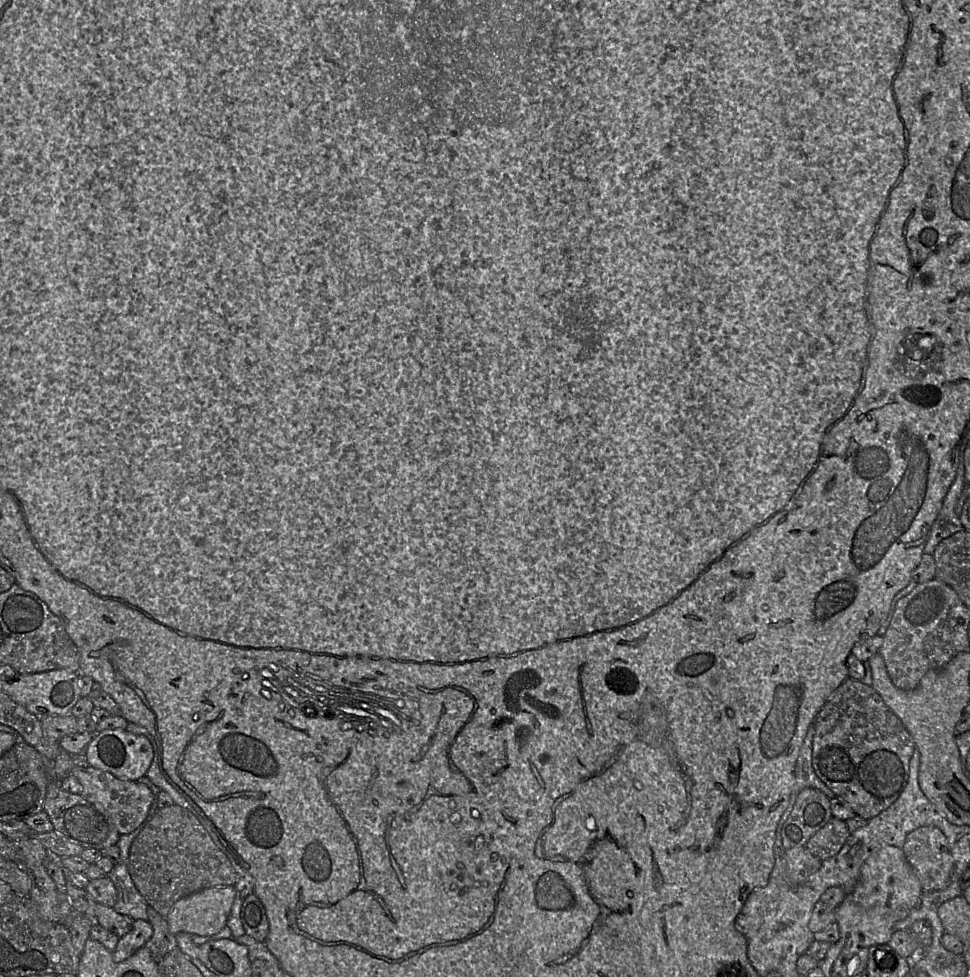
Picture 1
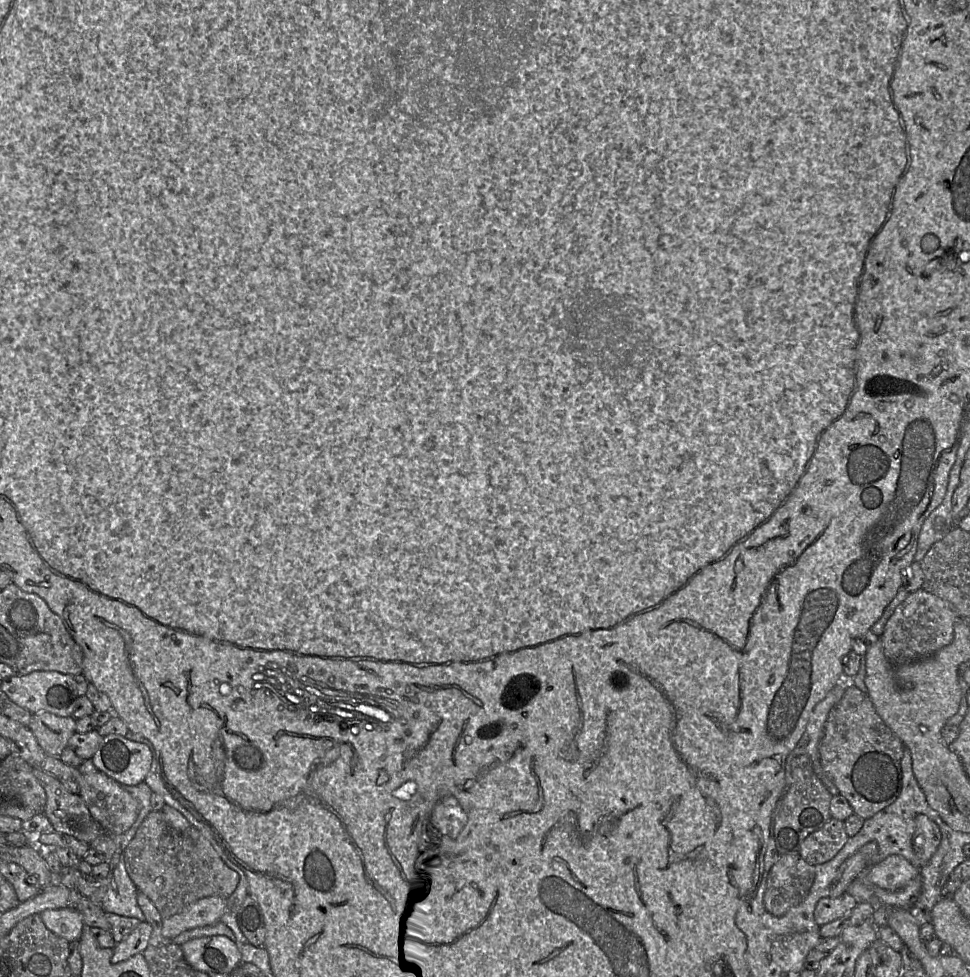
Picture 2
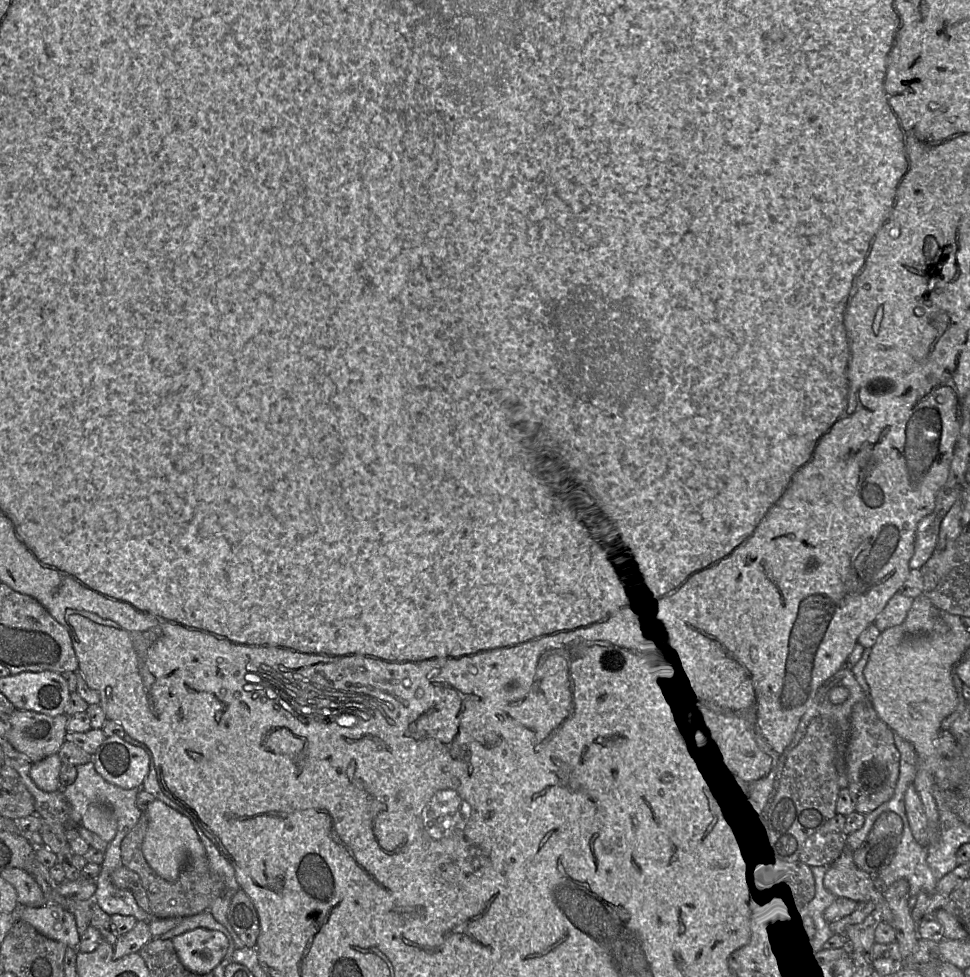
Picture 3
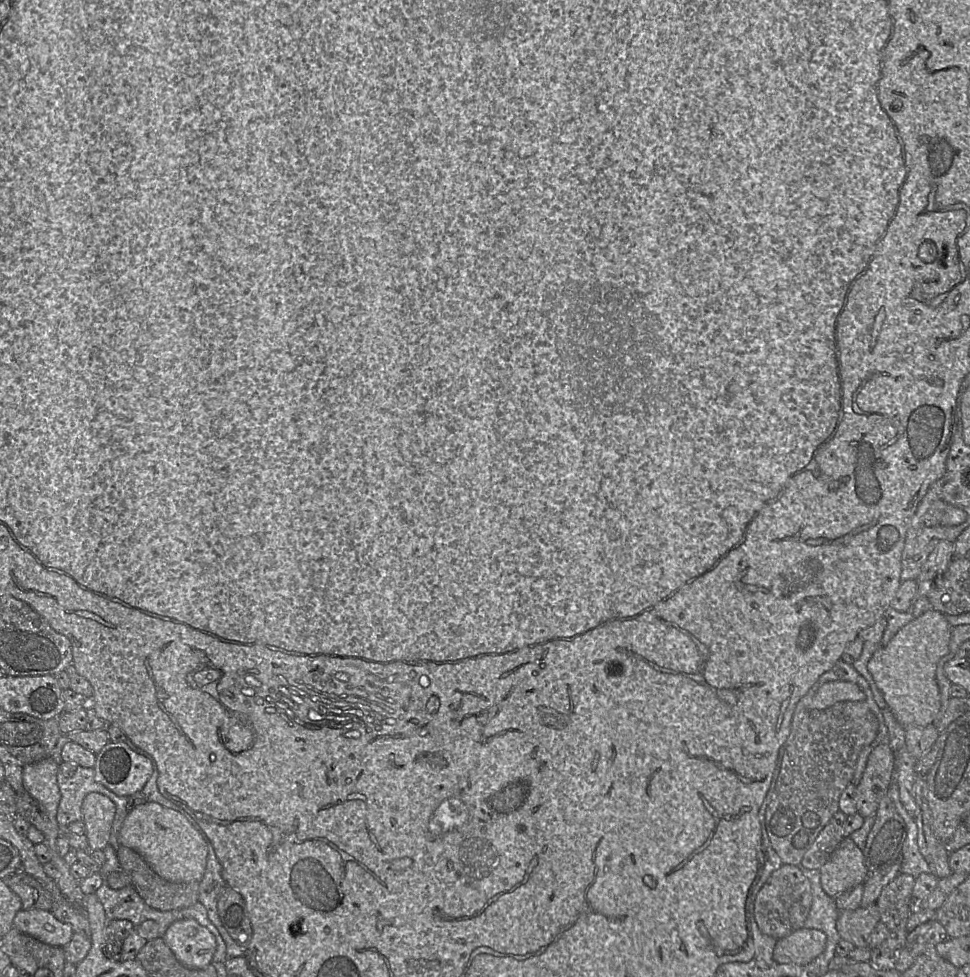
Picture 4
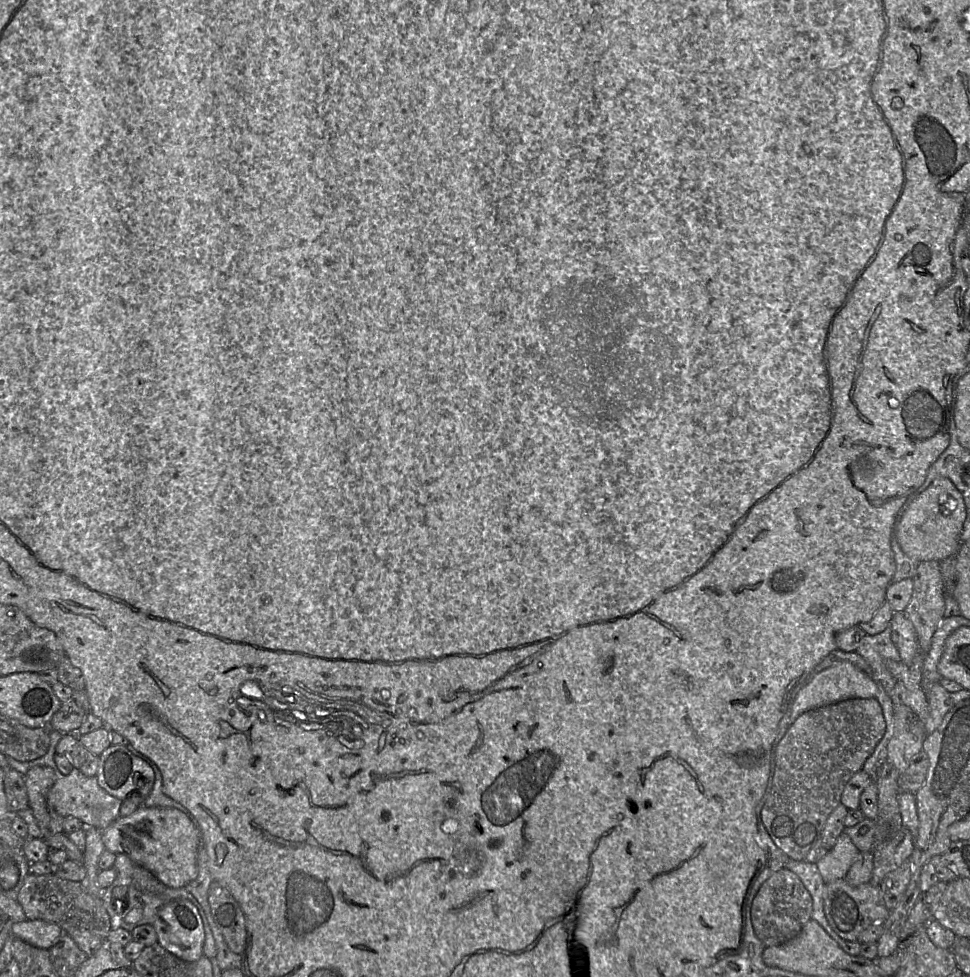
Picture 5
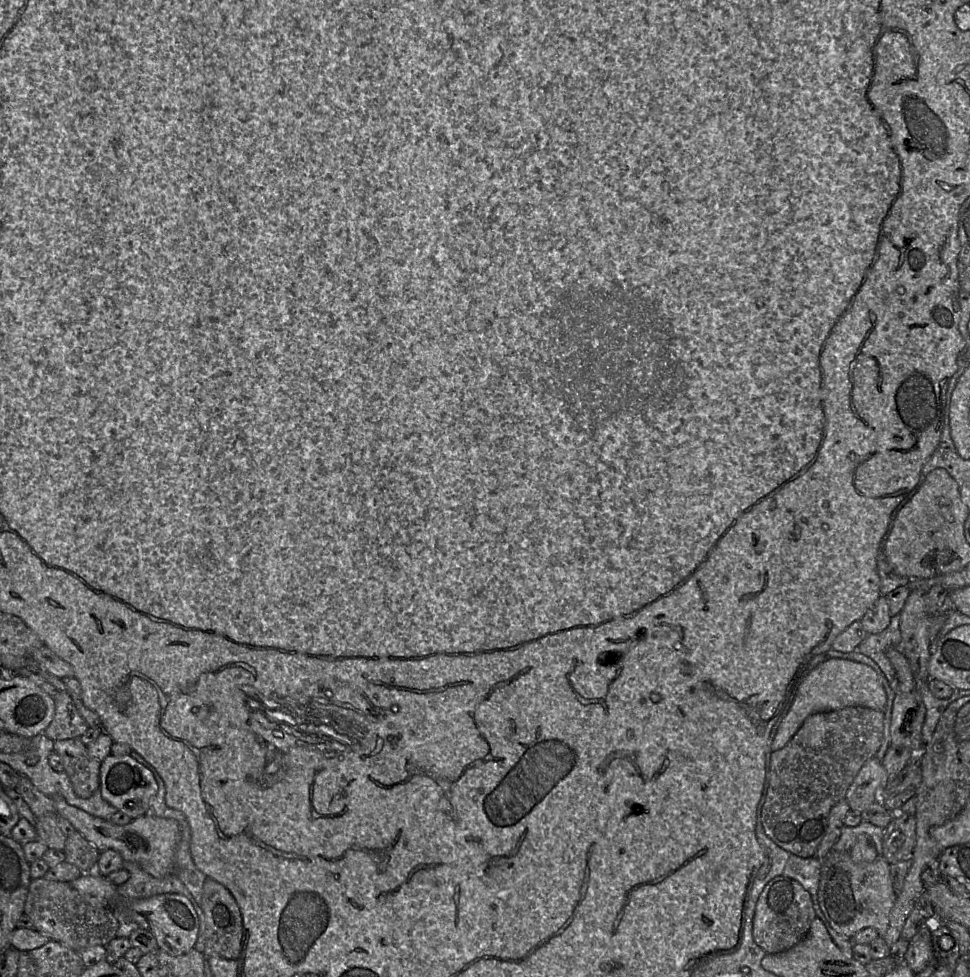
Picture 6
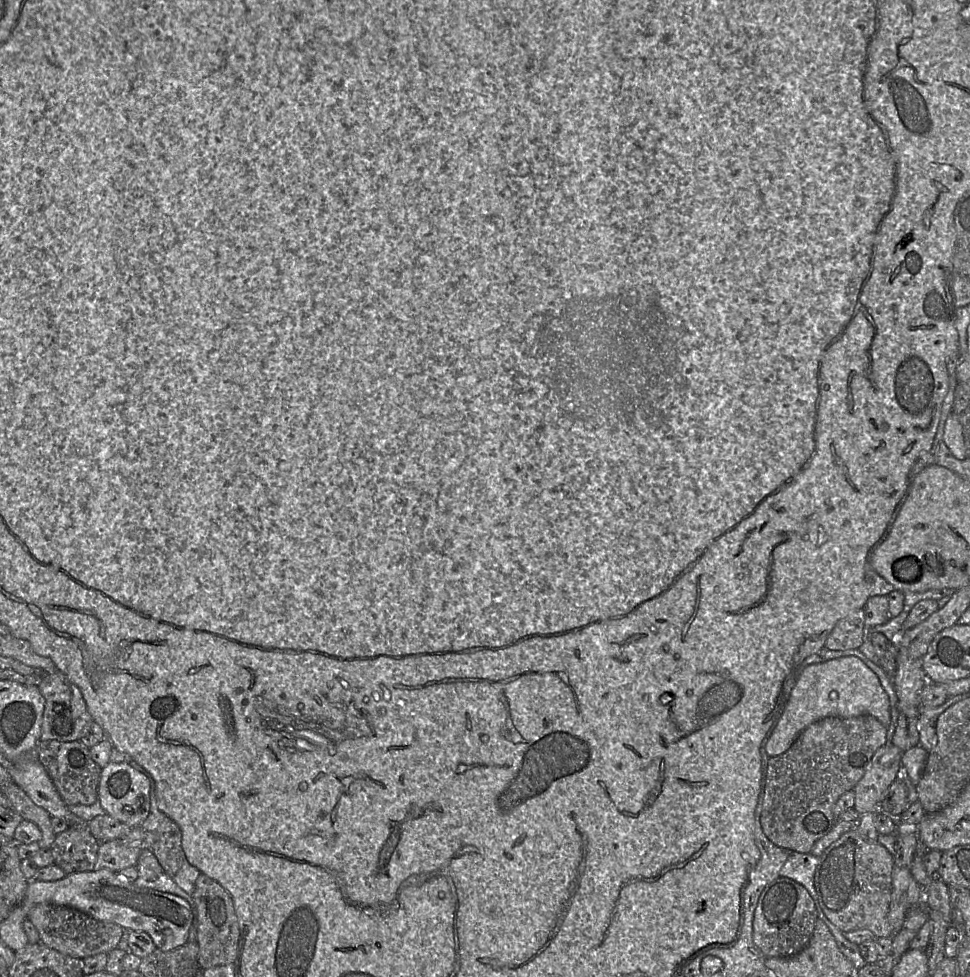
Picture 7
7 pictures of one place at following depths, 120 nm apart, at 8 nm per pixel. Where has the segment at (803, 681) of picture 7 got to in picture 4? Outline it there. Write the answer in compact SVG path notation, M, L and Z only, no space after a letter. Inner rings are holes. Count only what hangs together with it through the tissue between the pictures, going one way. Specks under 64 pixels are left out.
M829 681L818 688L808 709L825 709L839 702L858 702L865 698L863 690L854 683Z

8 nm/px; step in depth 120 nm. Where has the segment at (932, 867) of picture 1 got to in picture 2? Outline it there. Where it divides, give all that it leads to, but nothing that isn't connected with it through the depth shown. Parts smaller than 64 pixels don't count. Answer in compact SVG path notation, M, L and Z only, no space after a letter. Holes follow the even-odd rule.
M926 815L915 817L916 829L912 837L912 846L918 860L918 869L923 867L936 852L940 842L939 827Z

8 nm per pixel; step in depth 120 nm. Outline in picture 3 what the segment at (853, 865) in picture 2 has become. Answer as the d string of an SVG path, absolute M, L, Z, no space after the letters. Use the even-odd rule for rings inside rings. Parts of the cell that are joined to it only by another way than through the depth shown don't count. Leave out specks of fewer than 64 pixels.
M891 811L882 813L863 843L853 851L855 865L876 878L890 864L902 831L903 821L899 815Z

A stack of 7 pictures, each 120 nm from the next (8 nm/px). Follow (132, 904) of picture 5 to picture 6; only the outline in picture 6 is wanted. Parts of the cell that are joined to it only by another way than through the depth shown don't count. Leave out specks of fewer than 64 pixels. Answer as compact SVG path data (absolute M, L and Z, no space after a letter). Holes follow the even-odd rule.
M124 861L123 869L129 872L130 877L125 883L117 886L117 898L112 907L113 915L119 922L117 937L129 938L132 932L139 928L129 916L129 905L133 901L159 894L180 894L186 897L193 907L197 904L193 895L175 875L155 878L129 861Z

